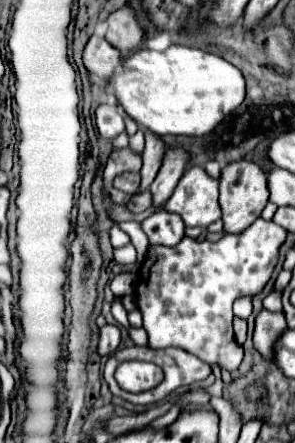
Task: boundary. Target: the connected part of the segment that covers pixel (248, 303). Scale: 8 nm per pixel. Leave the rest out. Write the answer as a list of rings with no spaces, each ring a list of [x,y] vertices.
[[[246,296],[238,298],[233,303],[233,313],[235,317],[247,320],[252,310],[252,297]]]

